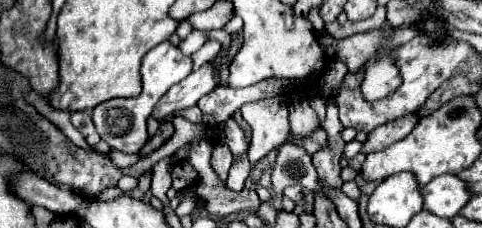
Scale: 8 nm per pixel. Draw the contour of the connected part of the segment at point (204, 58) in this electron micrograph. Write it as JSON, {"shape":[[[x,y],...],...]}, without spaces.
{"shape":[[[206,42],[198,52],[192,54],[192,62],[194,62],[194,68],[200,68],[202,64],[210,62],[210,60],[216,60],[220,52],[220,44],[218,42]]]}

